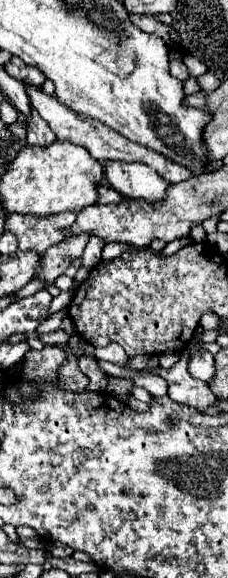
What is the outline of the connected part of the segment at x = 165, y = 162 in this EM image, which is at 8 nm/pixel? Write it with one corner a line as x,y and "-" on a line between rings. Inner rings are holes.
26,84
26,94
30,98
30,106
48,122
48,126
52,128
52,132
58,136
60,142
72,142
76,146
84,146
90,156
98,162
106,162
106,160
126,160
126,162
140,162
140,164
146,164
150,168
154,168
166,182
182,182
186,178
190,178
190,170
174,164
172,160
168,160
166,156
146,148
146,146
140,146
138,142
130,142
128,138
122,138
122,134
118,134
116,130
108,128
106,124
94,120
94,118
88,118
88,116
80,116
76,114
74,110
70,110
68,106
62,106
62,102
58,102
58,98
52,94
44,94
42,88
34,86
34,84

